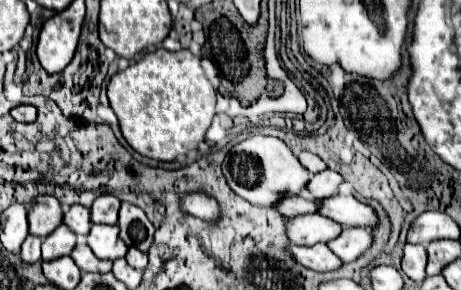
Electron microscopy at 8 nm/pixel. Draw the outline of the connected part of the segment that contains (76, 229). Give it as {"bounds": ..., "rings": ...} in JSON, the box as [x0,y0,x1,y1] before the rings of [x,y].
{"bounds":[62,204,90,236],"rings":[[[74,204],[70,206],[70,210],[64,214],[64,220],[62,220],[74,234],[78,236],[86,236],[90,232],[90,210],[80,206],[80,204]]]}

